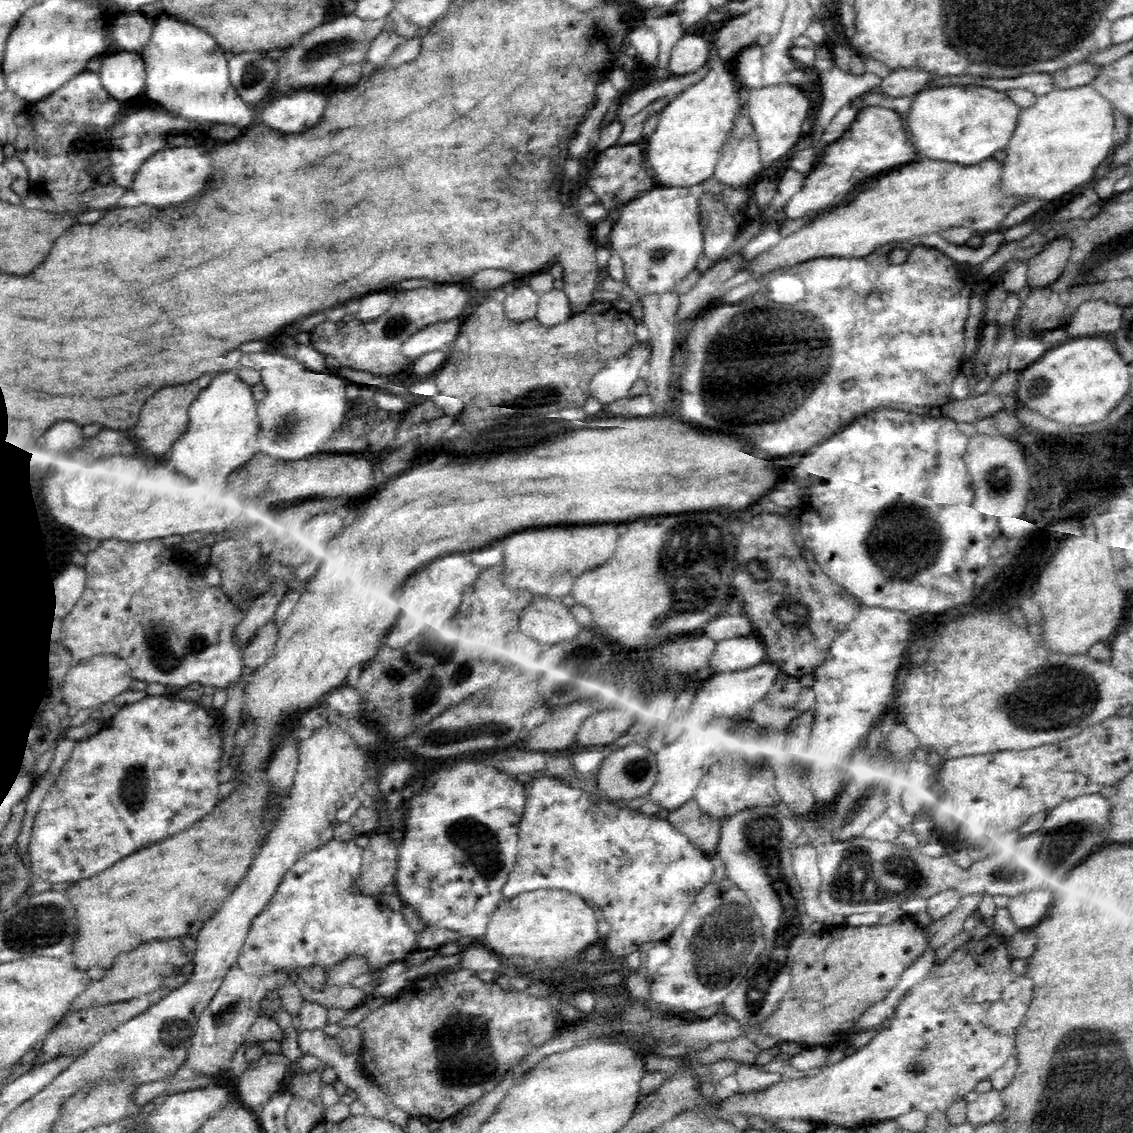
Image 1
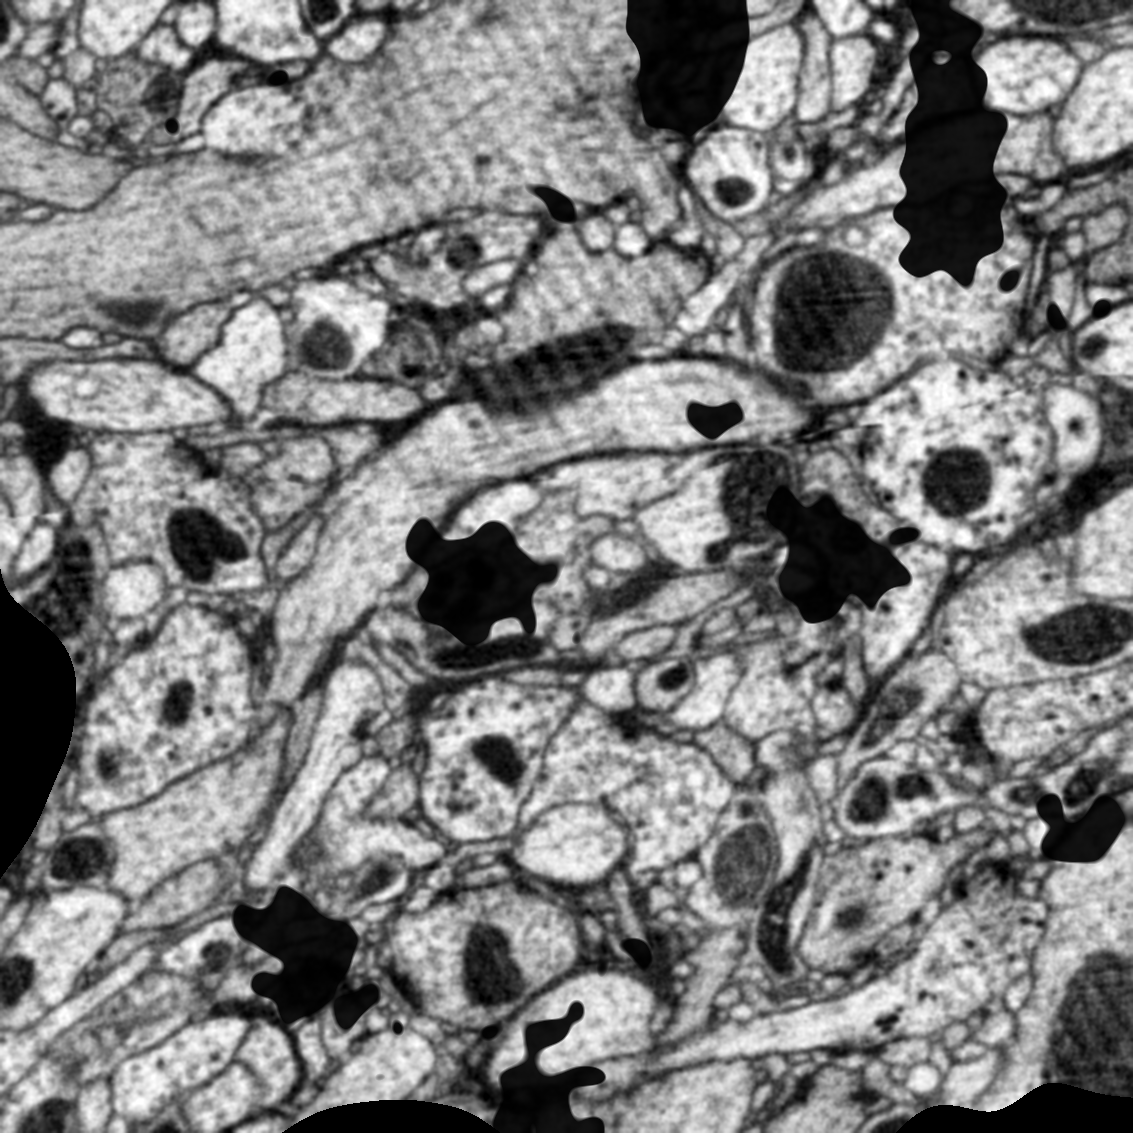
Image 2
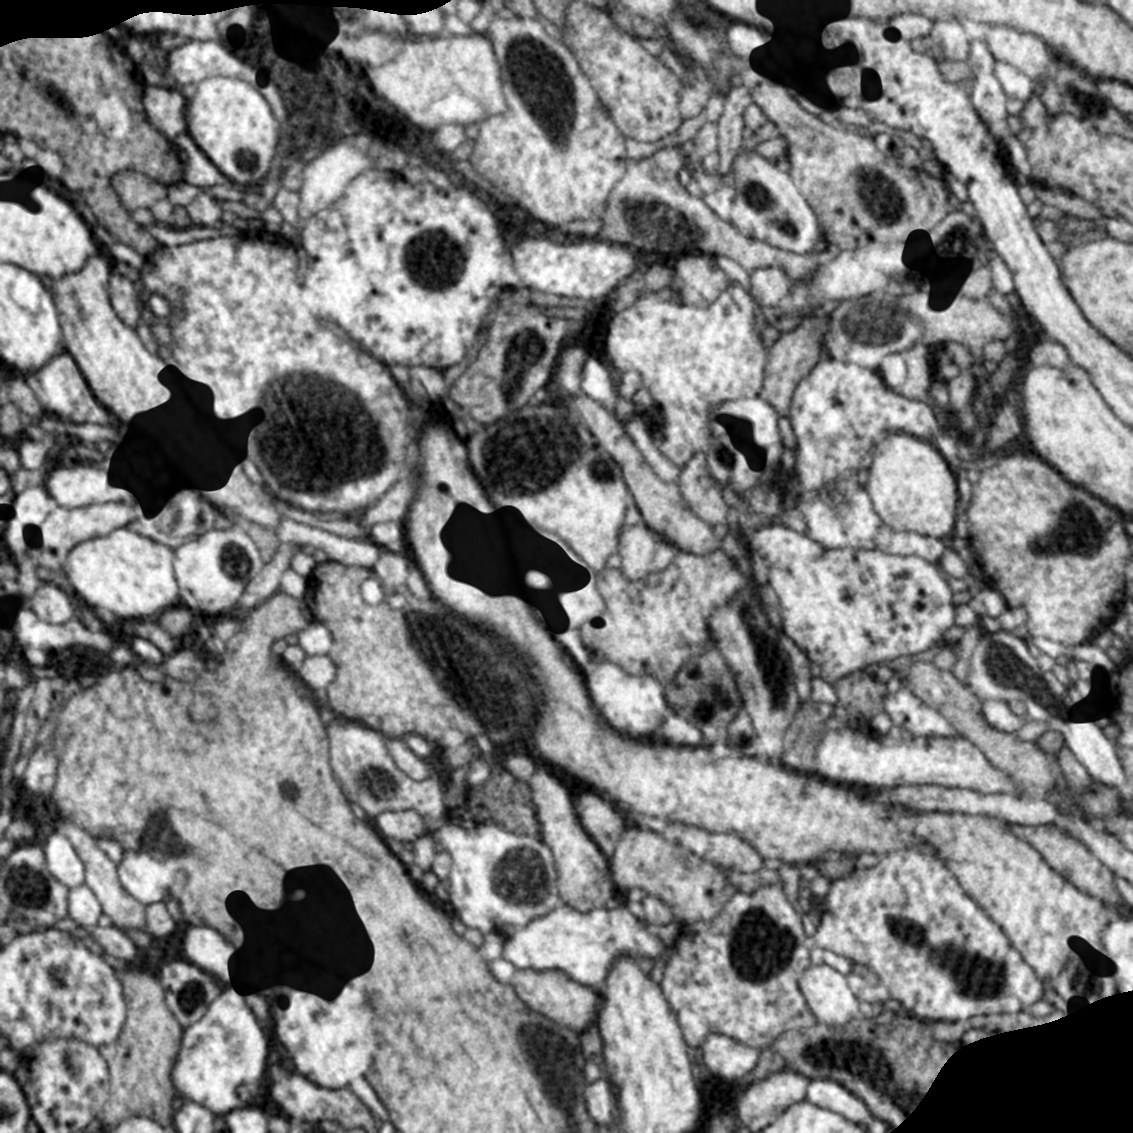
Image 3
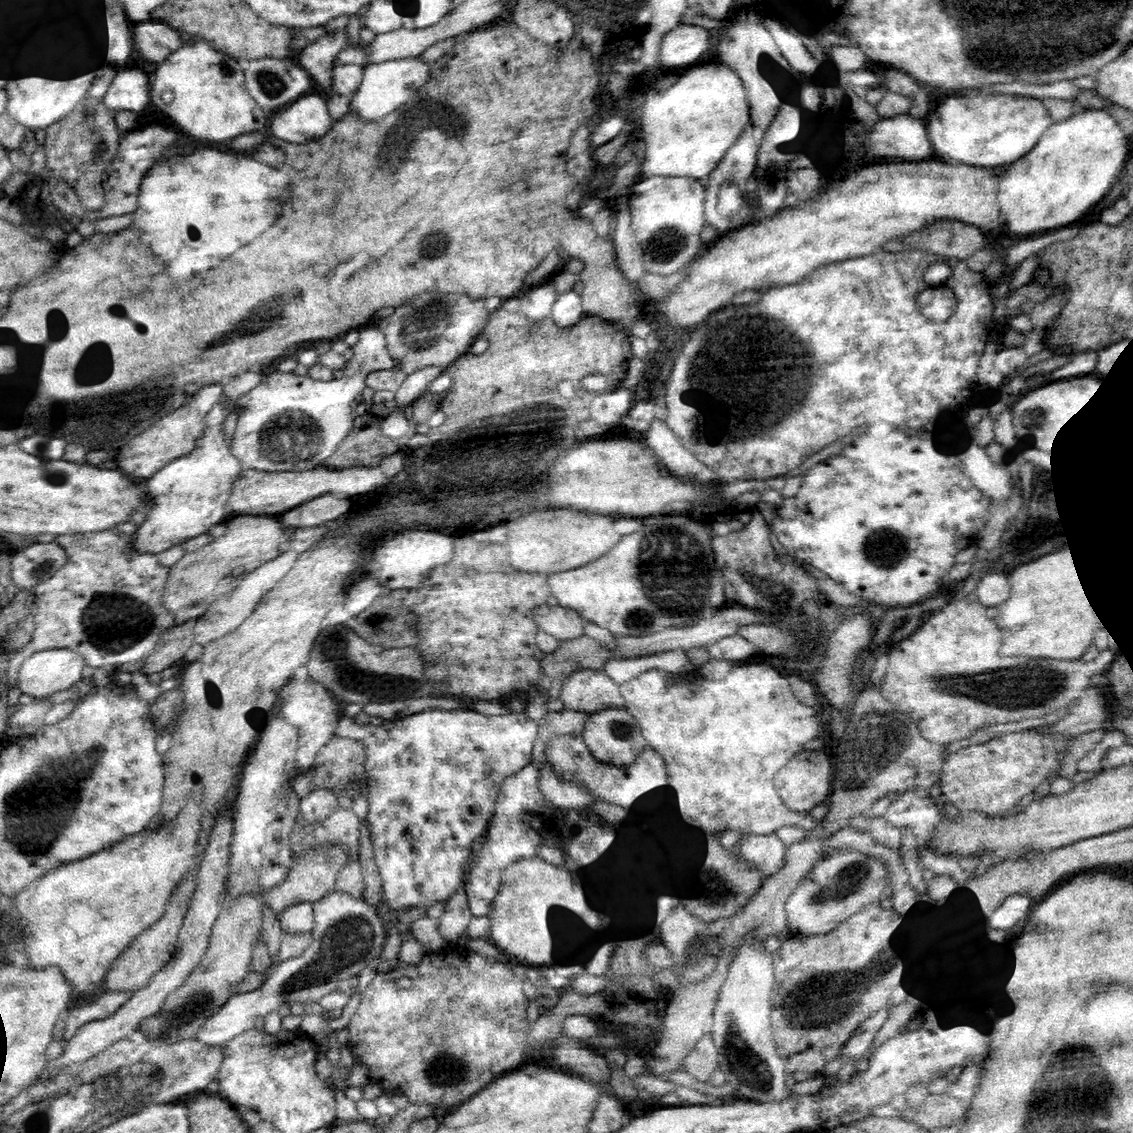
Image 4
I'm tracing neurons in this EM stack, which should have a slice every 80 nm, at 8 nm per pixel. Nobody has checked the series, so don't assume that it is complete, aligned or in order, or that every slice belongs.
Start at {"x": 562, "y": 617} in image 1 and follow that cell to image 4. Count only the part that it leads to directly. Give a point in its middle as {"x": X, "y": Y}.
{"x": 561, "y": 623}

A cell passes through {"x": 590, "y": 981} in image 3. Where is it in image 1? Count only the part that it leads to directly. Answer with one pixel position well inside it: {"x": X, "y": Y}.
{"x": 222, "y": 434}

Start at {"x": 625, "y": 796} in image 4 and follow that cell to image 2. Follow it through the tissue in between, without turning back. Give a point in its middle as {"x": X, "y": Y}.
{"x": 705, "y": 706}

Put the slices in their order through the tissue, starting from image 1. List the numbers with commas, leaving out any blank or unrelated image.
1, 2, 3, 4

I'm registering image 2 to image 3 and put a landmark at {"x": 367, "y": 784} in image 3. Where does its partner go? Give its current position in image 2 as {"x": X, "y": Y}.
{"x": 469, "y": 233}

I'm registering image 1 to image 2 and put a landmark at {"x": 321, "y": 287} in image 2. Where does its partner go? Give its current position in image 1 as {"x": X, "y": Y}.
{"x": 261, "y": 358}

